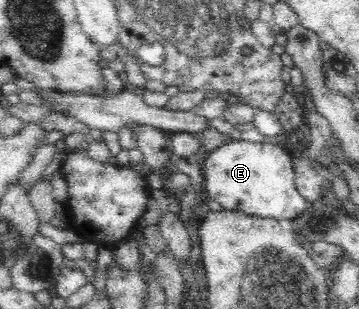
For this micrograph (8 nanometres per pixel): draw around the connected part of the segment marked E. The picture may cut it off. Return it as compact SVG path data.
M227 140L222 146L209 153L202 167L204 191L208 198L215 199L224 209L237 209L250 215L264 218L294 219L306 209L306 198L295 186L293 154L284 150L280 144L269 144L260 141Z

